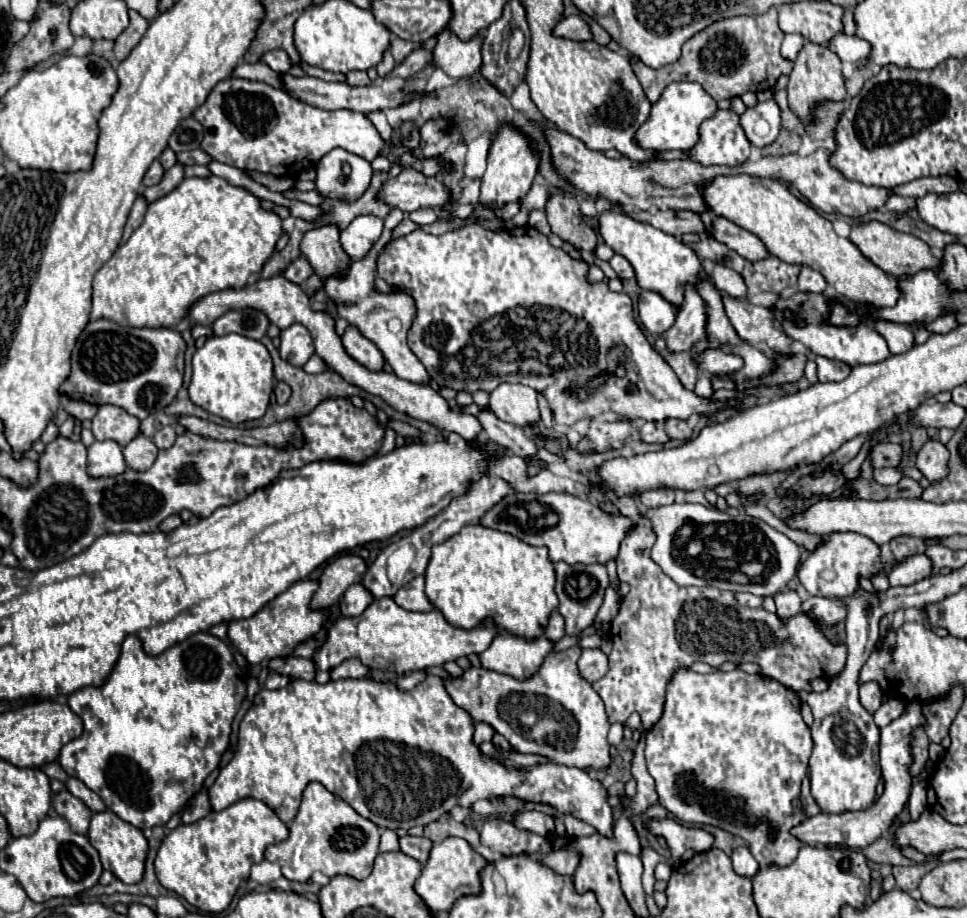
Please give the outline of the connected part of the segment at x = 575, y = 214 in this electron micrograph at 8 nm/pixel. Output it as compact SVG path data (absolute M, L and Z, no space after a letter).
M554 192L550 204L546 204L546 216L556 236L572 244L576 250L594 252L596 232L588 224L582 224L582 214L574 198Z

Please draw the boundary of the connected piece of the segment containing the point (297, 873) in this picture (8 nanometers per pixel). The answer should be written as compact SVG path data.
M312 782L304 790L300 810L290 824L290 836L280 844L270 846L266 850L266 860L284 860L282 874L296 882L310 880L314 872L322 872L330 878L348 874L362 880L372 872L374 858L378 856L378 842L380 830L374 822L362 818L354 808L328 792L322 784Z

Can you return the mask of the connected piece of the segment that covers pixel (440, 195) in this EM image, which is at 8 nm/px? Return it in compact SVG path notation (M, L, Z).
M402 170L396 178L388 178L382 184L378 200L390 208L414 212L420 208L444 208L448 204L448 192L438 178L424 176L416 170Z

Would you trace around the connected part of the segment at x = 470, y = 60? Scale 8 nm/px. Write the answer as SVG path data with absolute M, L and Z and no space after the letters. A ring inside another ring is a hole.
M444 30L438 36L438 44L434 48L434 66L442 68L450 78L466 78L472 76L482 66L482 38L474 36L468 42L462 42L454 32Z

